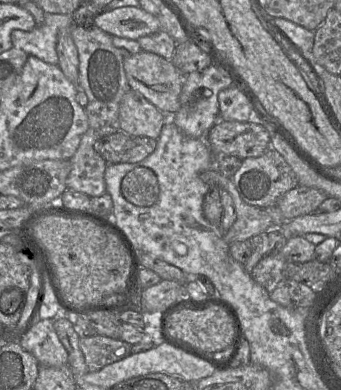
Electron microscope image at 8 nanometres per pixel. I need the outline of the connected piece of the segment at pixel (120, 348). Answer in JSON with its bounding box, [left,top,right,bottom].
[79,335,131,372]

